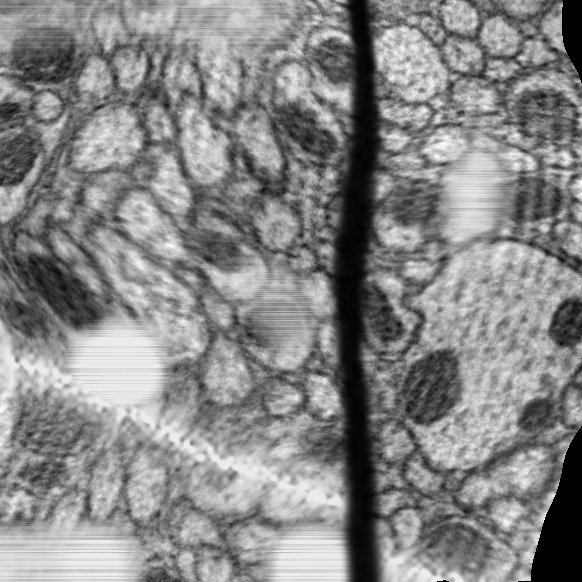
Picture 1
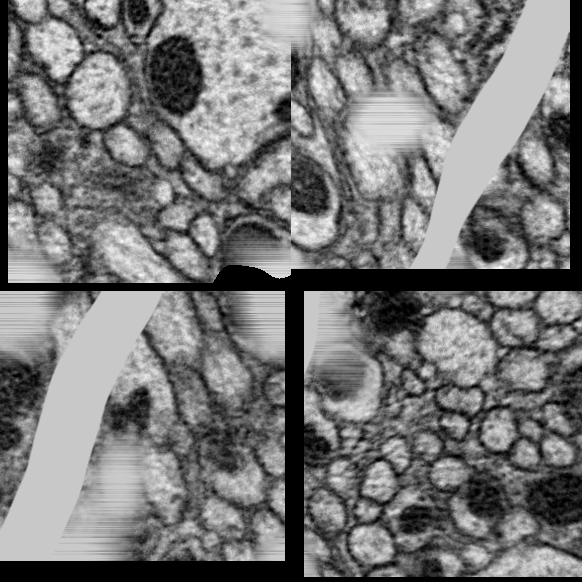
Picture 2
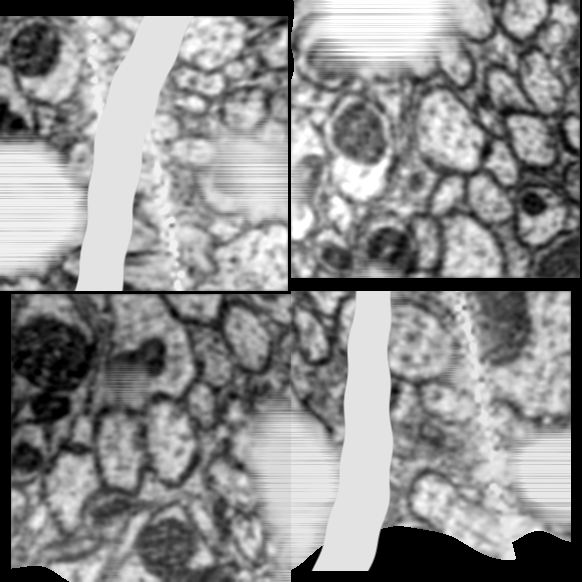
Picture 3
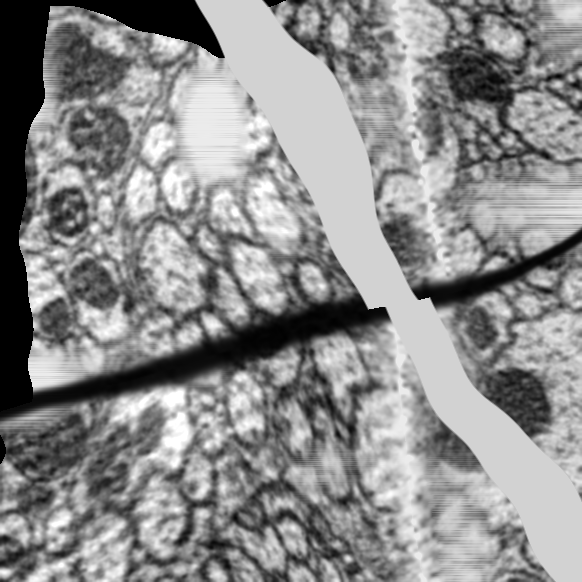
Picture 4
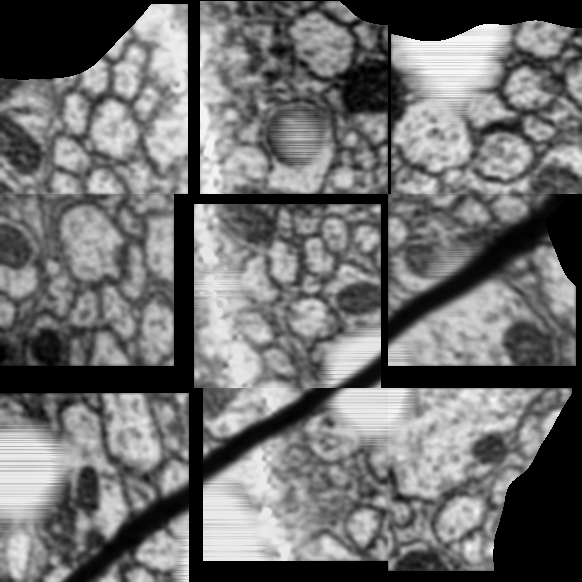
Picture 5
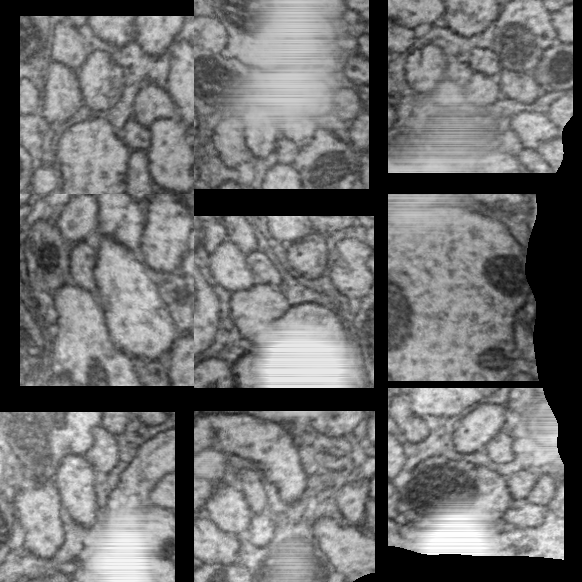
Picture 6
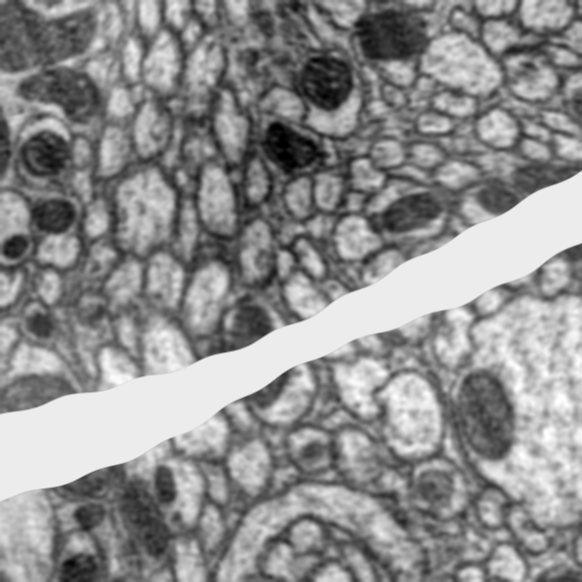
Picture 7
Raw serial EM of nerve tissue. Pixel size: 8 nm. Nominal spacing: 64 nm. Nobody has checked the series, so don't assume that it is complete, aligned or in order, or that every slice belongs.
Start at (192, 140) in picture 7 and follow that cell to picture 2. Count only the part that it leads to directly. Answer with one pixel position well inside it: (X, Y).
(405, 84)

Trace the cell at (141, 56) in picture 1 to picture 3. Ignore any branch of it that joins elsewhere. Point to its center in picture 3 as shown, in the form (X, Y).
(455, 61)

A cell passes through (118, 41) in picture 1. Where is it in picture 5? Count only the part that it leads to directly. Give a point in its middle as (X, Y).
(69, 155)

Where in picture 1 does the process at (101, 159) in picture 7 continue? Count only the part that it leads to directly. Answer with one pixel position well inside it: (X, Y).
(94, 76)

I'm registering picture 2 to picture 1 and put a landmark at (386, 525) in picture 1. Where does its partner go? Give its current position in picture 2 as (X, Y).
(187, 238)

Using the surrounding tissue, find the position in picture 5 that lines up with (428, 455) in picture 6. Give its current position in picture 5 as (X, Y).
(413, 543)

